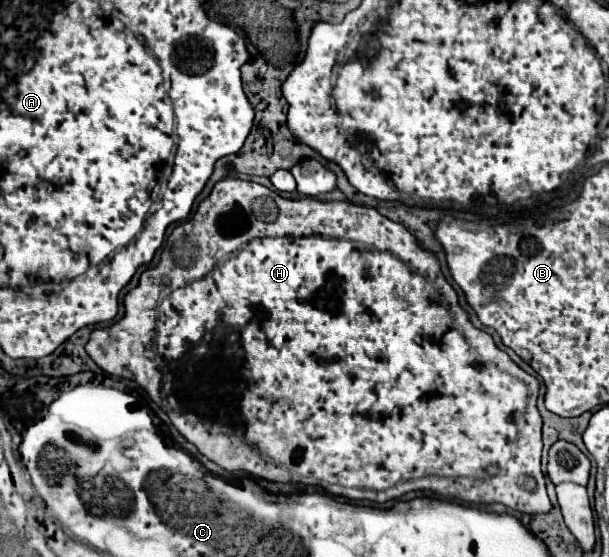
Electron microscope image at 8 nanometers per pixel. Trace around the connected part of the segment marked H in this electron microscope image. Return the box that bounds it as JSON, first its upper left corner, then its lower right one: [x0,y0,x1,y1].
[85,179,551,515]

